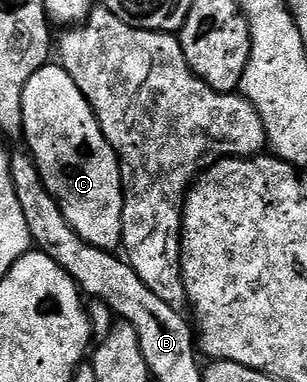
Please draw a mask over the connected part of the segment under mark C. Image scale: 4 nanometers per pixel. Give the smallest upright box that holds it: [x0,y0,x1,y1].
[22,63,124,249]

